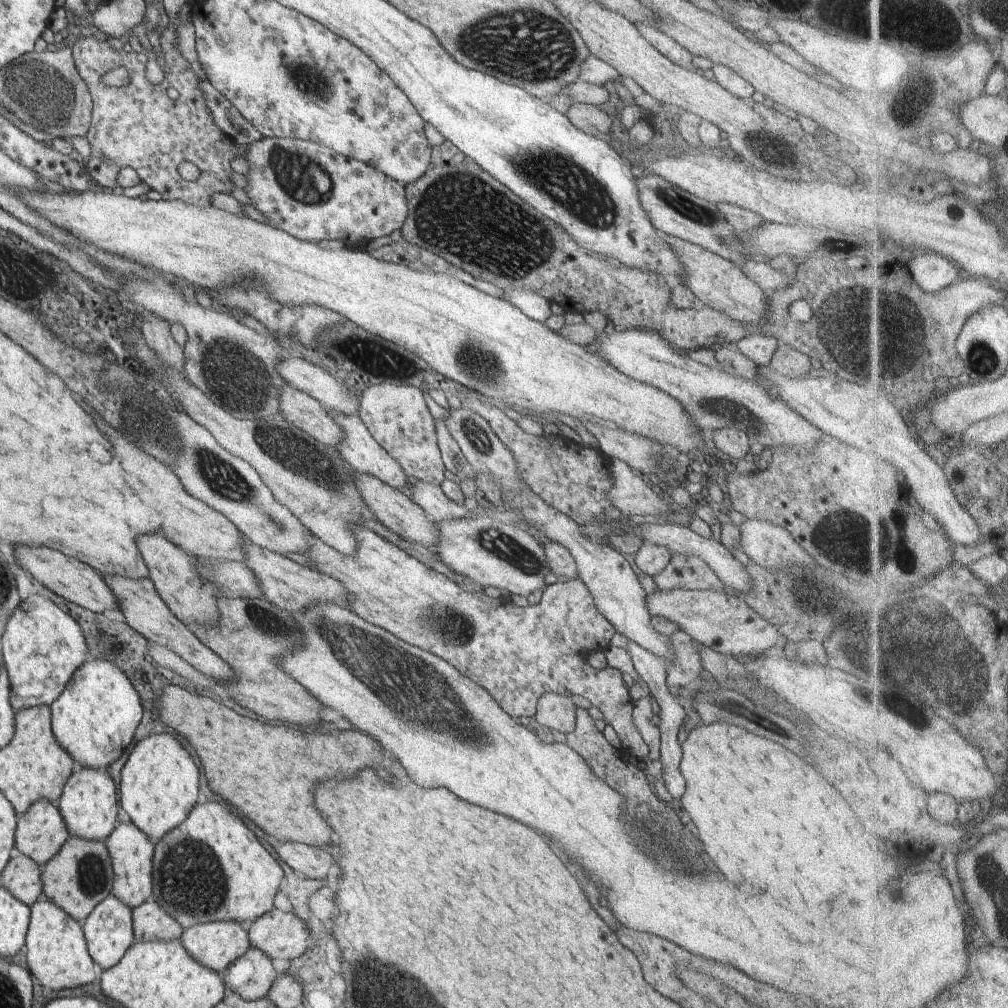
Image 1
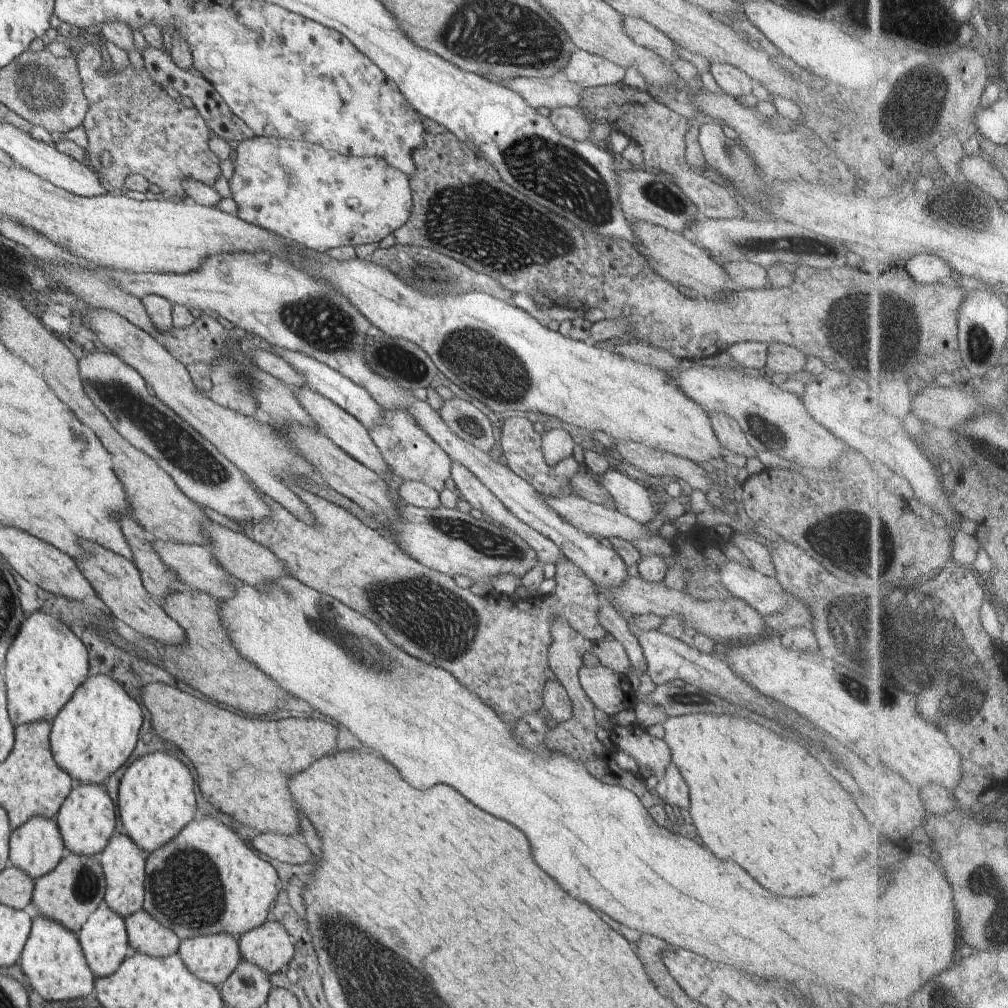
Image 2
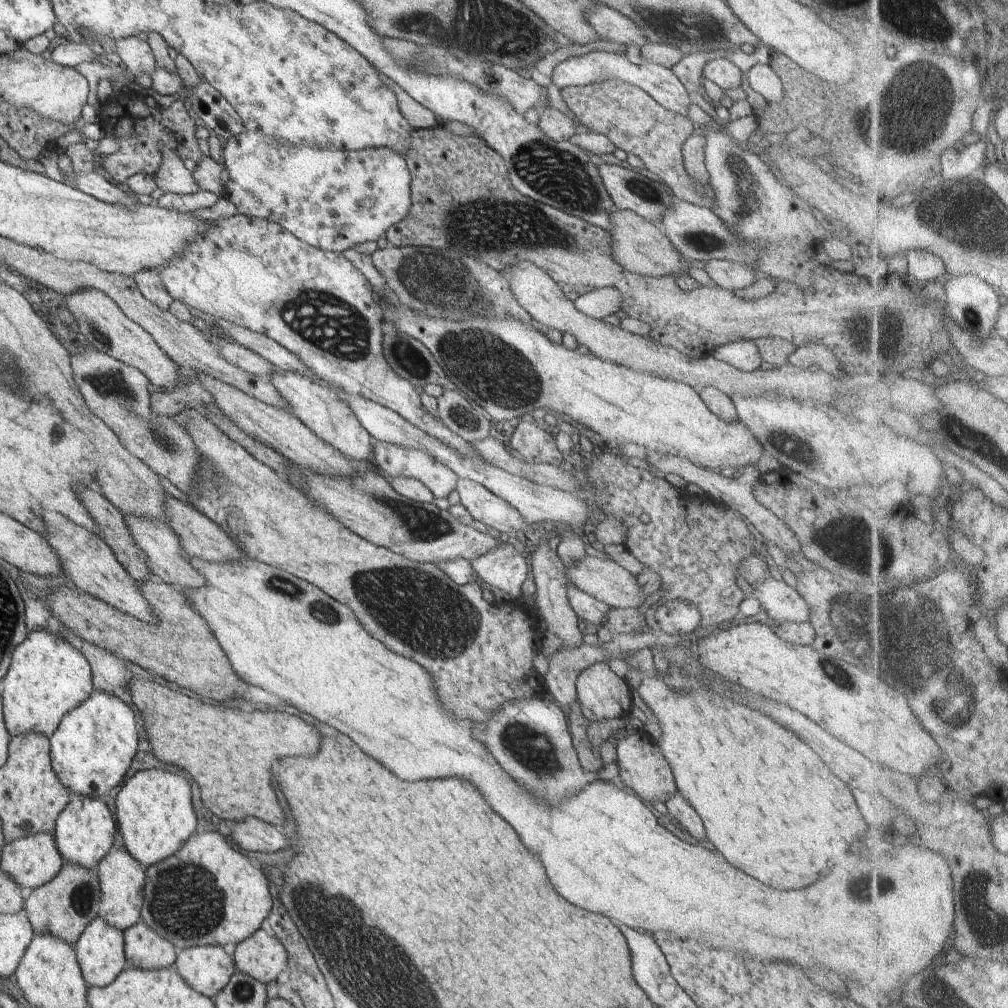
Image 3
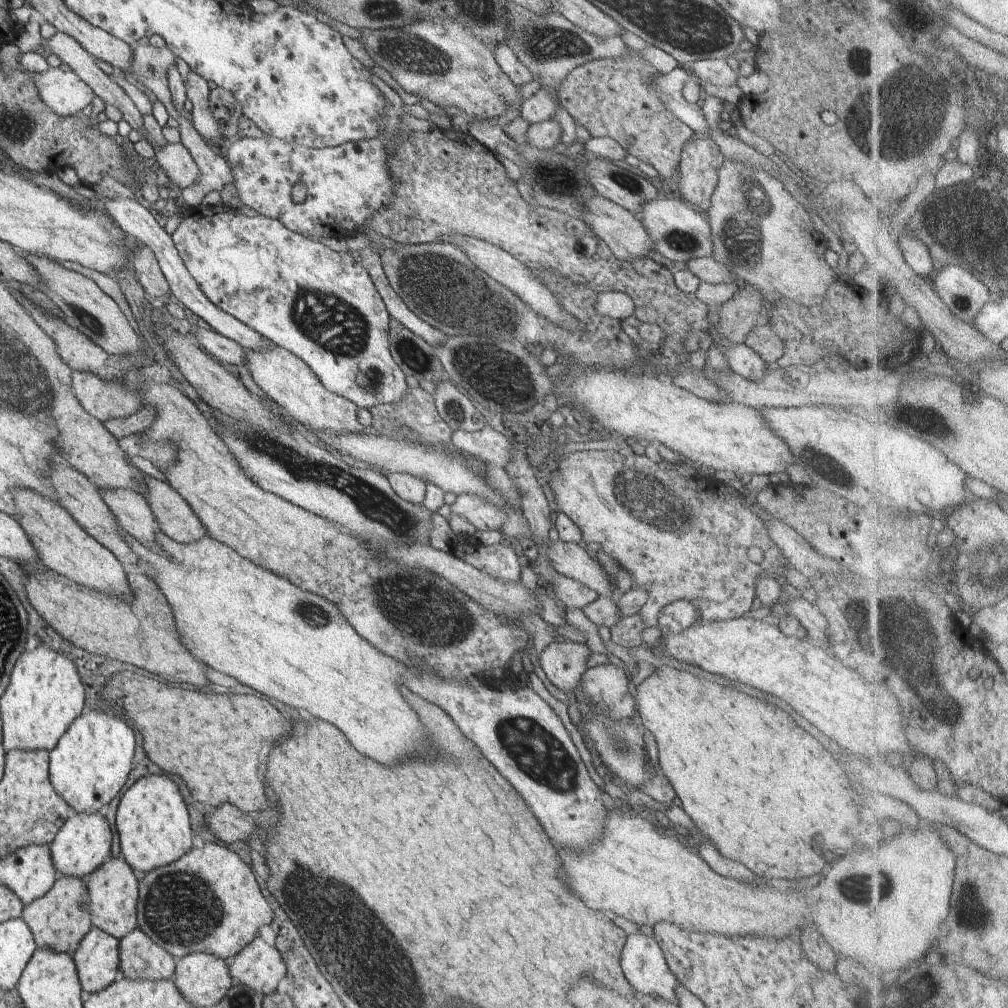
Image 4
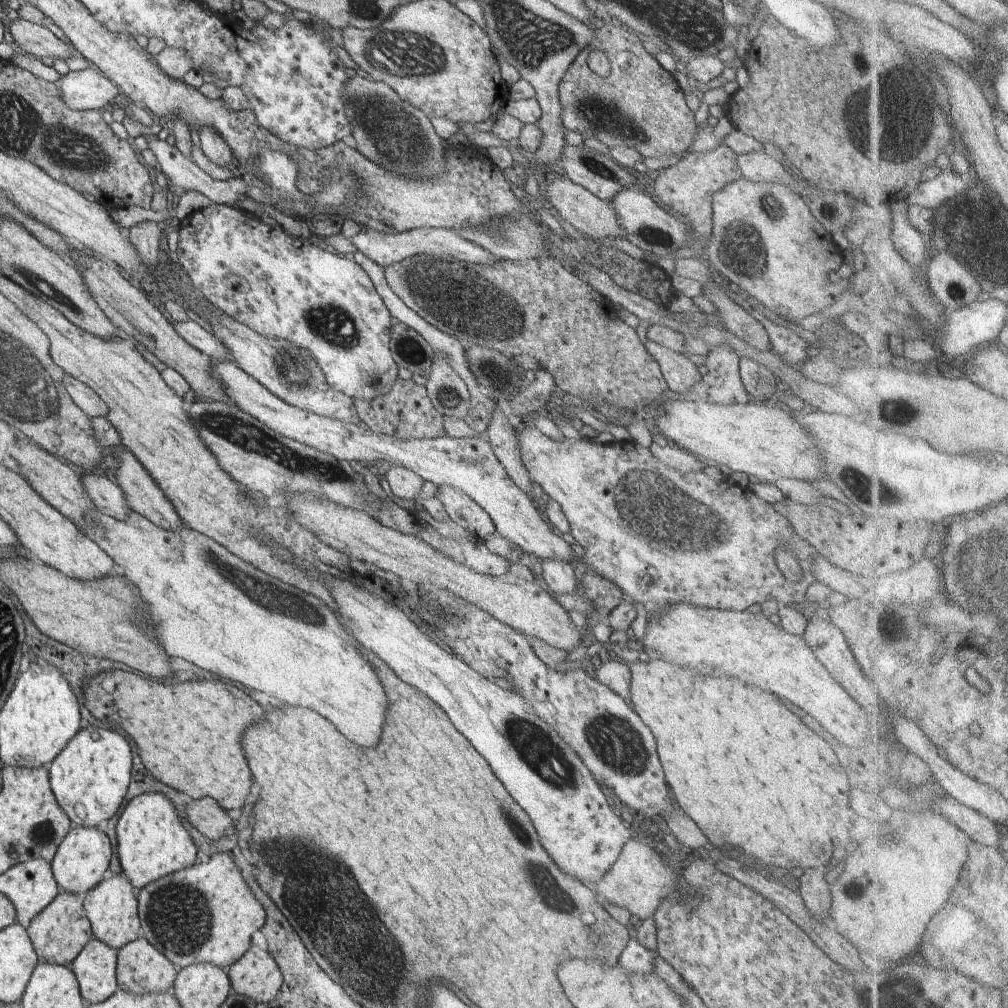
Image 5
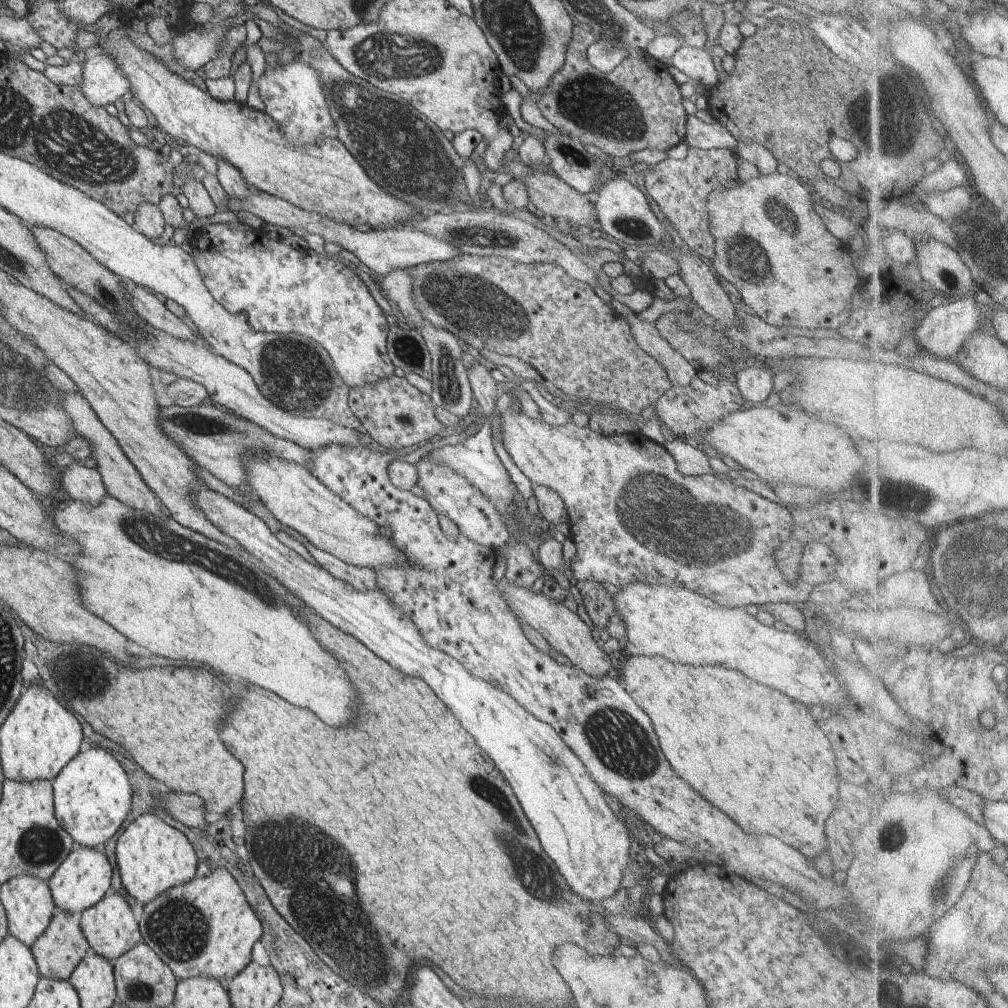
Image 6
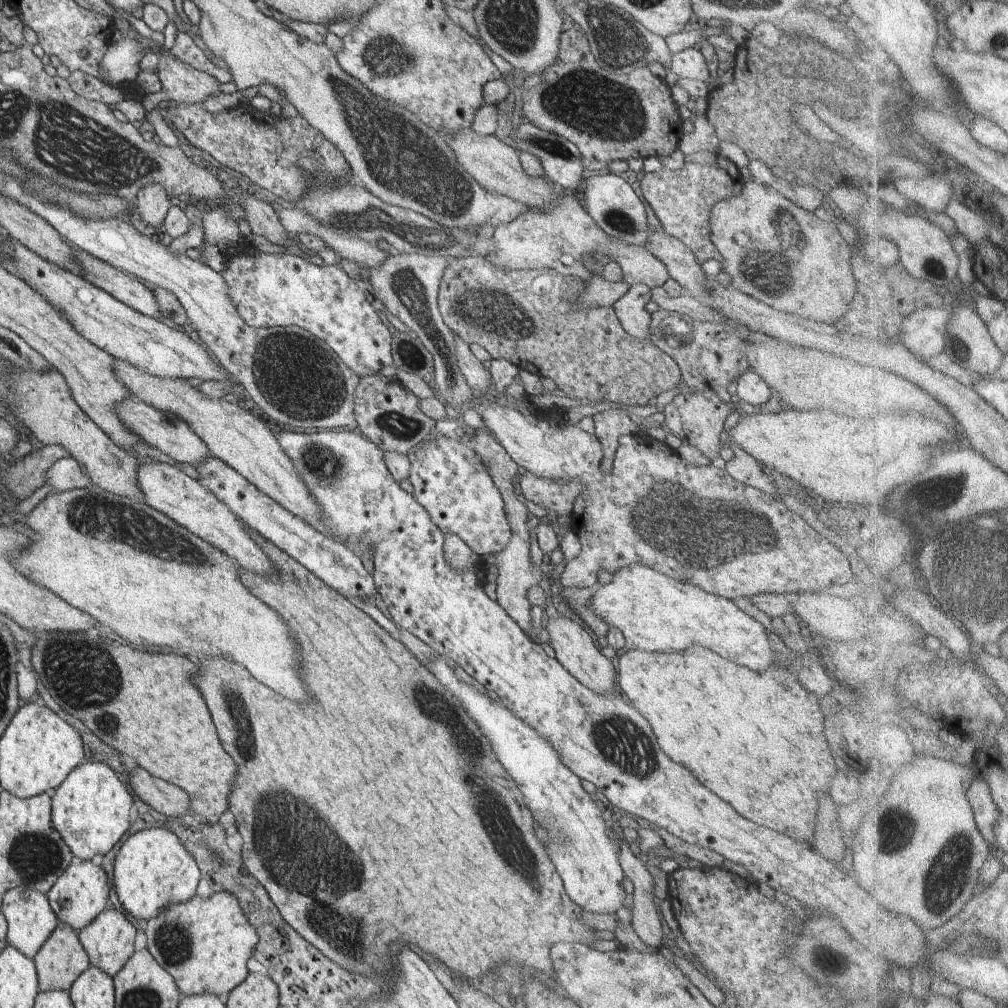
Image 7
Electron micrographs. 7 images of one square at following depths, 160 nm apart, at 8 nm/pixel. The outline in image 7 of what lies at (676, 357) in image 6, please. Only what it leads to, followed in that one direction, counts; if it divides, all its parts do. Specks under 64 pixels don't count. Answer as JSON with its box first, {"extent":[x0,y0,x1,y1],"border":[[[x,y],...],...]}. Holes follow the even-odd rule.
{"extent":[612,284,651,339],"border":[[[645,284],[632,285],[612,306],[624,330],[637,339],[649,338],[651,314],[645,309],[647,292]]]}

